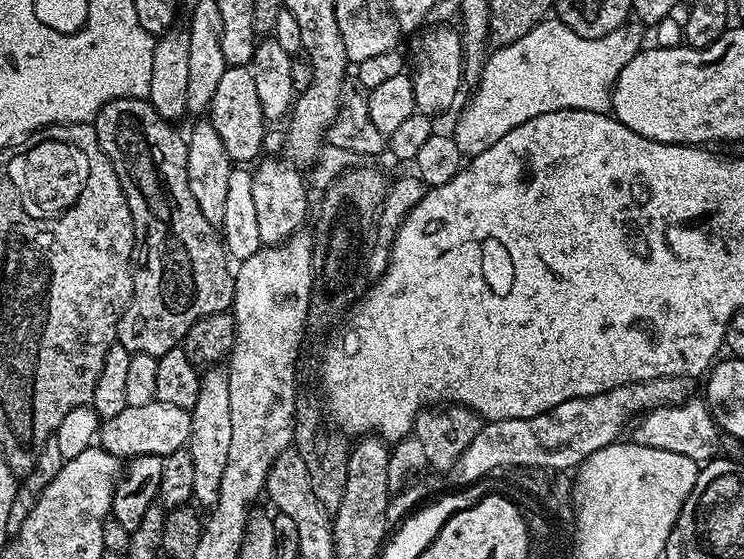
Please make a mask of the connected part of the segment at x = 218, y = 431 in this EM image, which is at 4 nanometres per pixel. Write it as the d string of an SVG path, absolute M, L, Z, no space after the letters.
M212 366L201 375L198 402L190 411L192 425L186 447L190 458L194 458L194 500L201 509L212 510L218 502L222 476L230 458L230 386L227 371Z

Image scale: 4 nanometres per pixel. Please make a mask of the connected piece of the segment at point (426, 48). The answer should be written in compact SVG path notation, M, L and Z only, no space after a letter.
M438 24L427 25L425 29L411 35L408 49L408 66L414 86L414 100L417 112L424 116L438 118L450 109L463 85L463 50L461 33L453 27Z

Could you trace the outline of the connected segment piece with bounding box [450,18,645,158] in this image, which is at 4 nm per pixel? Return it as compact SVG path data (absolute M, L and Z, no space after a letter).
M545 18L534 25L530 34L522 34L518 42L497 47L486 60L480 80L474 85L476 93L461 110L456 129L451 129L458 150L466 158L482 154L502 134L510 134L514 126L522 126L538 114L554 110L608 112L618 74L645 43L643 31L639 23L629 22L604 37L582 38L557 18Z

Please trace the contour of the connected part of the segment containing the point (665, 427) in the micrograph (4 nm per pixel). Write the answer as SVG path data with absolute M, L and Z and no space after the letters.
M689 398L681 404L652 408L631 425L631 432L631 443L638 446L654 446L654 450L670 450L670 454L686 454L686 458L697 462L707 462L720 452L722 433L703 399Z

